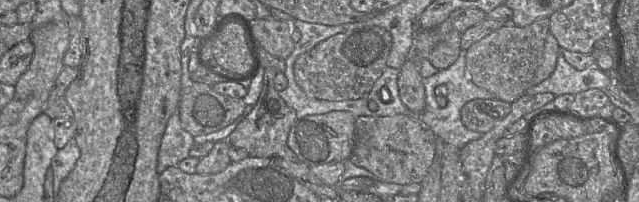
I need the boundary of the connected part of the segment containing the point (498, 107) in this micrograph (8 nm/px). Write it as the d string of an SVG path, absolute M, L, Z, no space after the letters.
M497 98L473 99L461 108L461 121L467 129L484 134L510 111L511 103Z

